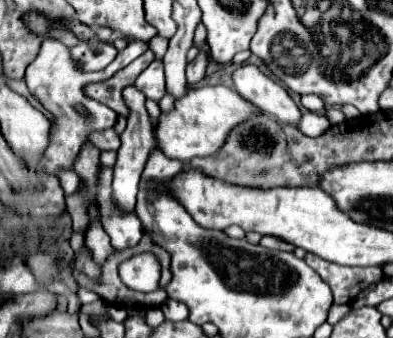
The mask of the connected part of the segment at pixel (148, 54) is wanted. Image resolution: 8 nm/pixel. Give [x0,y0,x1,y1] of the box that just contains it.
[85,51,155,117]

